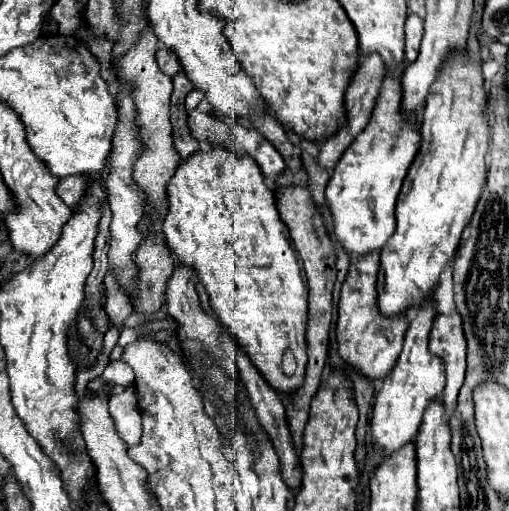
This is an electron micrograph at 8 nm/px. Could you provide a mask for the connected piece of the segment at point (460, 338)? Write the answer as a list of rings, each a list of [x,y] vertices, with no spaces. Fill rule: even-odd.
[[[456,308],[452,314],[436,316],[430,332],[430,352],[440,356],[446,364],[446,388],[442,402],[448,412],[452,412],[466,372],[466,338],[462,330],[462,316]]]

